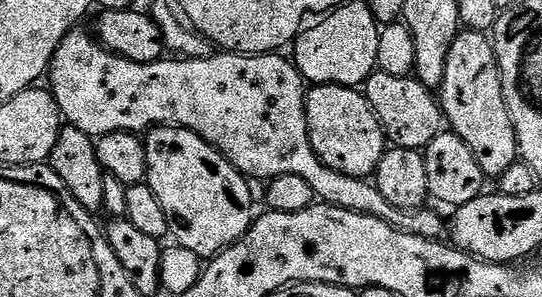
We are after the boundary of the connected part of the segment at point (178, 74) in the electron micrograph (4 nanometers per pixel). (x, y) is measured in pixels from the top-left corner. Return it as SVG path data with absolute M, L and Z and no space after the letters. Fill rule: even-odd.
M83 29L72 30L66 34L64 41L60 41L60 49L56 49L56 53L50 62L50 70L48 72L48 80L50 79L50 84L48 84L49 90L52 92L54 100L58 102L58 108L60 109L63 120L65 120L69 126L80 129L92 137L116 133L117 131L142 133L151 127L157 127L159 125L164 127L183 127L189 131L195 131L201 139L208 141L208 145L212 145L216 148L216 150L219 151L239 173L246 176L247 179L269 181L276 177L284 177L285 175L304 177L304 181L308 181L308 185L312 185L315 200L327 203L330 207L339 207L340 209L348 209L349 211L364 213L372 217L380 217L384 221L388 221L394 227L400 228L401 231L407 231L408 233L419 235L425 239L441 240L443 238L444 219L441 219L436 212L430 211L431 209L419 209L416 211L401 211L400 209L396 209L396 205L388 205L388 201L384 201L384 193L380 193L378 186L371 182L370 179L357 179L356 177L341 175L320 161L320 157L314 152L310 144L310 134L308 133L308 125L306 124L306 93L308 87L303 80L302 74L298 72L293 62L291 62L287 56L285 59L285 54L231 55L229 53L211 53L205 55L202 59L163 57L154 63L137 63L136 61L128 61L124 57L114 55L111 51L107 51L91 32L89 35L88 32L82 30Z

